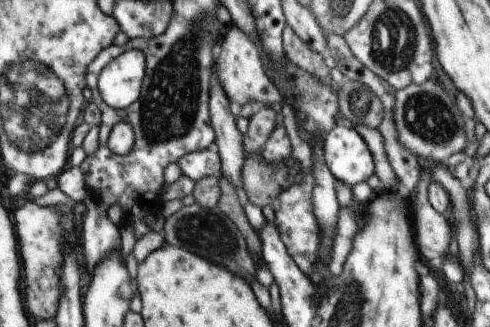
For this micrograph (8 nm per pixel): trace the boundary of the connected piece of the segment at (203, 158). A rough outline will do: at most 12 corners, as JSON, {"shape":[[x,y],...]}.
{"shape":[[209,149],[186,153],[177,163],[195,182],[222,176],[220,157]]}

